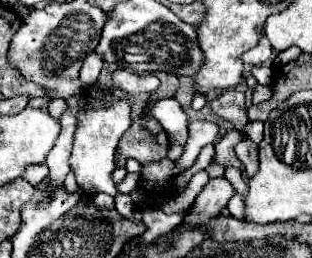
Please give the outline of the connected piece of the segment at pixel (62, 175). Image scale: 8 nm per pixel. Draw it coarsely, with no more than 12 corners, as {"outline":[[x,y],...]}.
{"outline":[[77,98],[59,120],[61,132],[49,154],[49,188],[70,172]]}

